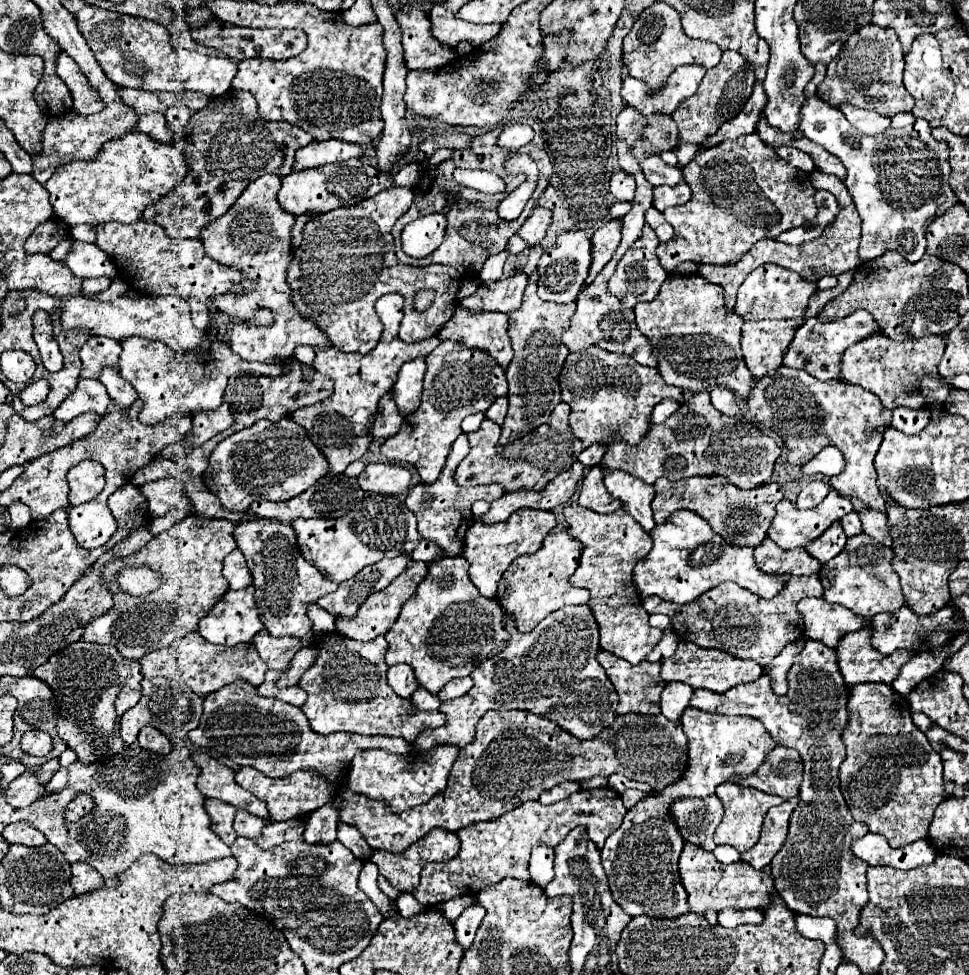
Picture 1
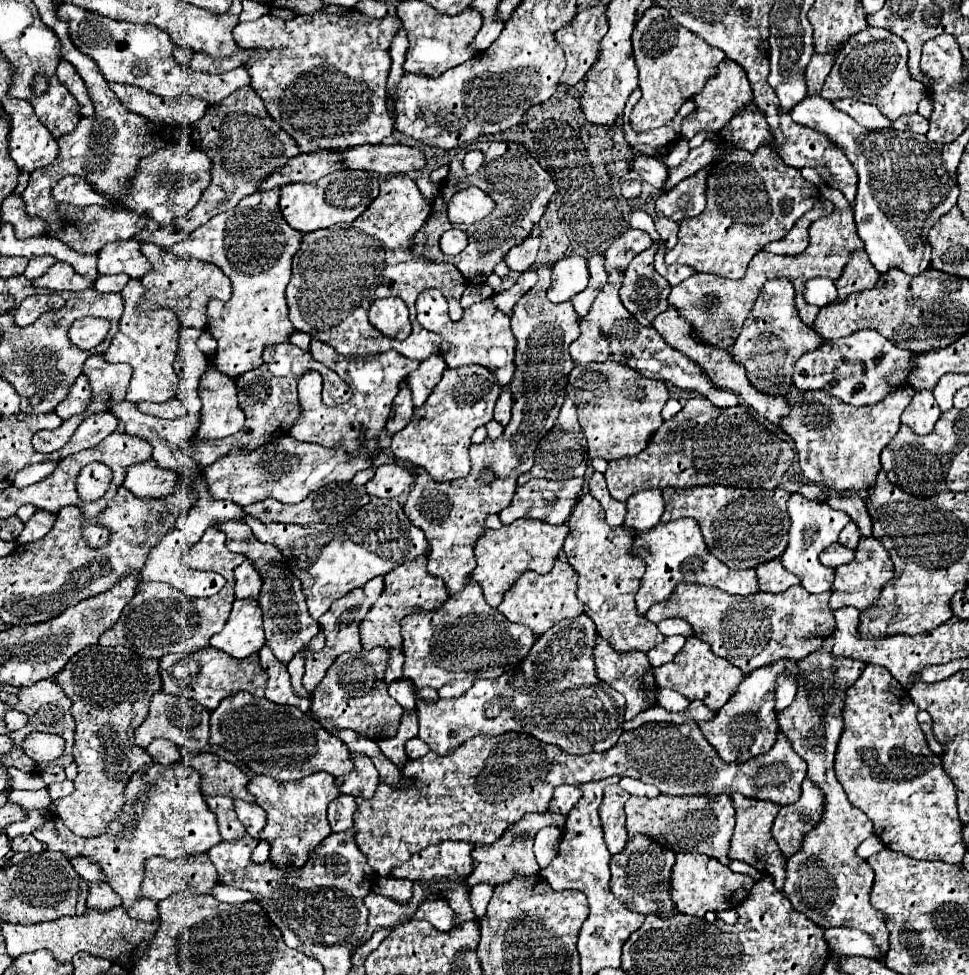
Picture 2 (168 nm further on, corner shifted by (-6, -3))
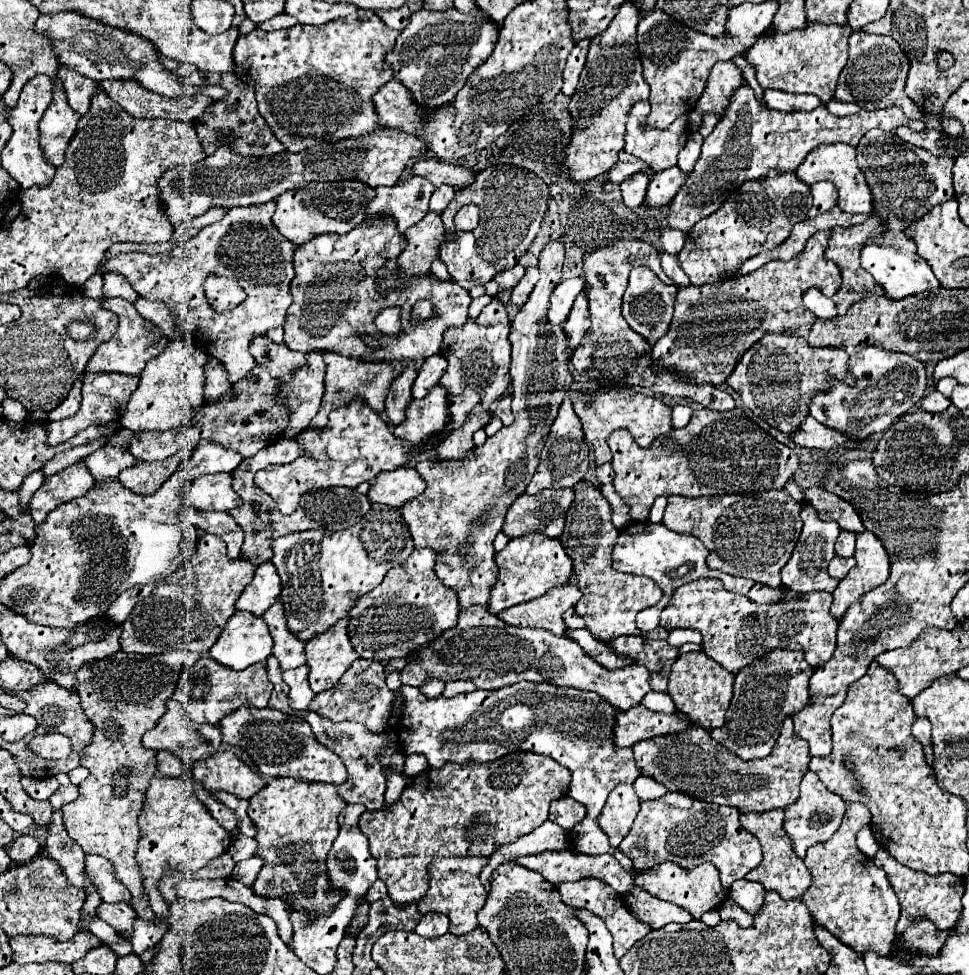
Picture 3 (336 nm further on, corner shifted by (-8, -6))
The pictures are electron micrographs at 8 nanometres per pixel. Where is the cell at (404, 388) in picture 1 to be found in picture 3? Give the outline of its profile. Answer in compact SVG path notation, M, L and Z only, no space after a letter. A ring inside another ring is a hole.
M432 355L428 357L420 371L418 371L418 377L414 381L414 389L412 389L412 397L414 399L420 399L420 397L426 397L430 393L430 389L434 385L438 385L440 377L444 375L444 369L446 369L446 361L442 355Z

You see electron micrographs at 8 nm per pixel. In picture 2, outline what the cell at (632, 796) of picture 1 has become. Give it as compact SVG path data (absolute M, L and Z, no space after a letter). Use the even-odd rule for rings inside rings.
M728 794L716 798L706 796L656 796L656 798L638 798L630 796L626 802L626 826L628 836L646 834L658 842L668 844L676 852L702 852L722 864L728 864L728 846L734 830L734 806Z

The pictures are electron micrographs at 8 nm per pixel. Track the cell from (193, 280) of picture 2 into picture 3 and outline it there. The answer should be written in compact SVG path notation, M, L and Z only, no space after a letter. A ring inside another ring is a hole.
M215 273L208 275L203 289L206 299L218 313L238 307L246 297L244 291L234 281L228 281L226 277L218 277Z

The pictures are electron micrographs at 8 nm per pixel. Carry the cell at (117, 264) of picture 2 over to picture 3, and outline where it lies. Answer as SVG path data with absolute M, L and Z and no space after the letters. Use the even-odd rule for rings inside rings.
M274 201L252 205L248 209L230 209L220 221L204 227L196 237L178 245L170 253L120 253L118 257L106 261L104 273L122 273L140 297L166 303L176 327L184 331L182 337L198 345L206 355L216 357L228 371L230 383L236 383L256 365L254 357L248 353L252 337L266 335L268 329L282 325L286 309L292 303L290 281L294 277L292 257L296 247L286 237L280 237L274 227L274 209ZM210 273L234 279L246 291L244 303L218 315L210 307L203 289L204 279Z

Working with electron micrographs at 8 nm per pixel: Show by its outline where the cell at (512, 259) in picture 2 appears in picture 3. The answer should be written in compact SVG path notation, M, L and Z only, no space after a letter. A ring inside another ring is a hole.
M516 265L516 267L512 267L512 269L504 271L504 273L498 273L498 275L494 277L494 281L496 281L498 287L504 291L504 289L512 289L522 277L524 277L524 267L522 267L522 265Z

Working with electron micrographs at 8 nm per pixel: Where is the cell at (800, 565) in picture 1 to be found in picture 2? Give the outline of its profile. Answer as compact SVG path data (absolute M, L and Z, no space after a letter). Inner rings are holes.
M772 558L768 562L758 564L756 572L758 572L758 584L762 586L762 592L778 594L778 592L786 592L790 586L802 582L798 576L794 576L792 572L788 572L782 566L780 558Z

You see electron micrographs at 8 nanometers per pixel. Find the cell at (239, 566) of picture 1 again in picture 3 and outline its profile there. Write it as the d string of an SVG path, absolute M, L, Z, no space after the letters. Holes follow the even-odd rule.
M268 561L260 567L256 567L254 579L244 589L240 599L236 601L238 611L248 611L254 617L262 617L278 599L280 595L280 577L276 567Z

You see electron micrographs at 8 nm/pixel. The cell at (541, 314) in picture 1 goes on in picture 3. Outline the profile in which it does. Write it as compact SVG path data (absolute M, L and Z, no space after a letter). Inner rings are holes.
M548 241L538 257L538 269L540 269L540 279L532 291L532 297L524 303L524 307L518 311L518 315L512 321L510 329L510 343L512 343L512 363L510 363L510 377L512 377L512 411L516 415L514 423L510 427L502 427L494 437L488 437L484 445L474 447L466 453L464 459L458 461L444 461L444 459L424 459L416 463L416 471L424 477L426 481L426 491L412 499L408 505L402 509L402 517L412 533L414 547L430 547L436 551L436 573L438 579L456 591L460 599L460 609L468 609L472 605L488 605L490 599L490 589L498 581L498 565L494 563L494 539L502 529L506 511L510 505L526 491L532 475L536 473L538 467L538 457L540 451L546 443L550 425L556 419L556 413L560 409L560 403L564 395L568 393L572 385L572 375L568 371L568 359L570 359L570 349L568 341L564 337L562 325L548 325L544 321L548 305L550 305L550 295L554 287L560 281L562 273L562 263L564 263L564 243L562 241Z

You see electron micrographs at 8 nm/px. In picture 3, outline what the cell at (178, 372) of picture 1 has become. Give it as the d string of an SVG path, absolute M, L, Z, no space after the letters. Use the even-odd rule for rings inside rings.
M104 299L104 309L108 309L108 311L118 315L118 329L90 357L90 361L86 365L86 373L102 373L102 371L108 373L110 371L110 373L140 375L144 371L144 365L152 357L156 357L156 353L160 353L160 349L166 349L168 337L164 337L164 333L160 329L156 329L156 325L152 325L144 317L140 317L140 313L134 309L134 305L130 301L124 301L124 299Z

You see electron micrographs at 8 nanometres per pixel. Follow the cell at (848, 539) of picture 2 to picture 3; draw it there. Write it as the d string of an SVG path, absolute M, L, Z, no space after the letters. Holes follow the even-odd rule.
M842 531L838 541L836 541L836 555L840 555L840 557L852 557L854 555L854 541L856 541L854 533Z

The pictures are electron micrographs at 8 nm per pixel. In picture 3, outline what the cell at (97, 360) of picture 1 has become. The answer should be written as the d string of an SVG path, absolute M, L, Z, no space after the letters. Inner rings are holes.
M92 373L92 375L86 375L82 381L84 381L84 387L82 387L82 407L80 407L80 411L70 419L46 423L46 433L48 433L50 445L64 443L70 437L74 437L78 431L82 431L90 425L108 425L108 423L118 421L126 411L130 395L138 387L138 377L122 375L122 373L120 375L118 373Z

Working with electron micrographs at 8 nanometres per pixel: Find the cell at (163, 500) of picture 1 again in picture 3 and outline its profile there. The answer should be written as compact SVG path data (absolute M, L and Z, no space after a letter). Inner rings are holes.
M184 447L184 449L180 449L178 453L174 453L172 457L164 459L164 461L136 463L134 467L124 469L118 475L118 479L126 489L130 489L130 491L134 491L138 495L152 495L162 487L162 483L176 471L176 467L182 461L192 457L192 453L194 453L194 449Z

